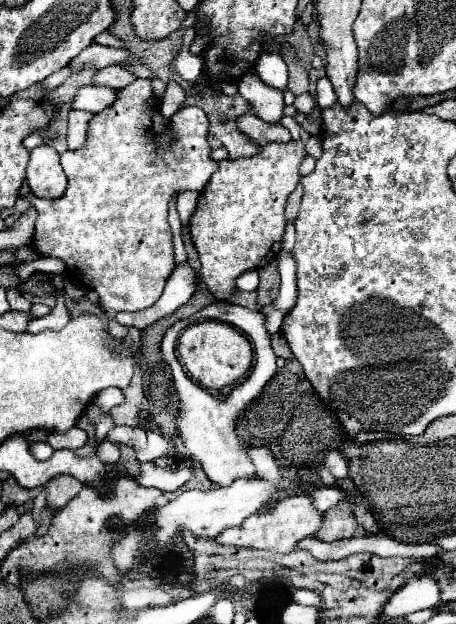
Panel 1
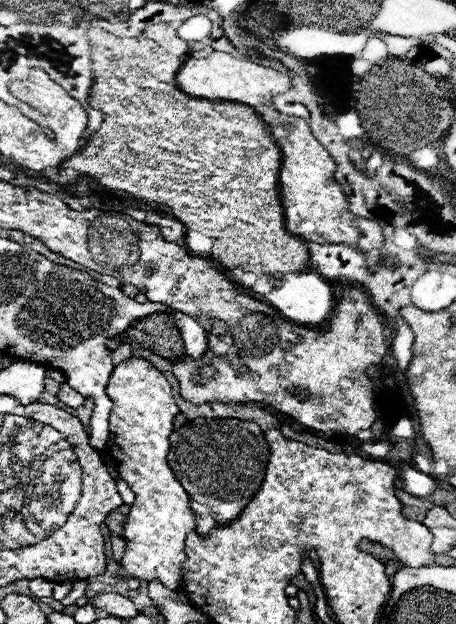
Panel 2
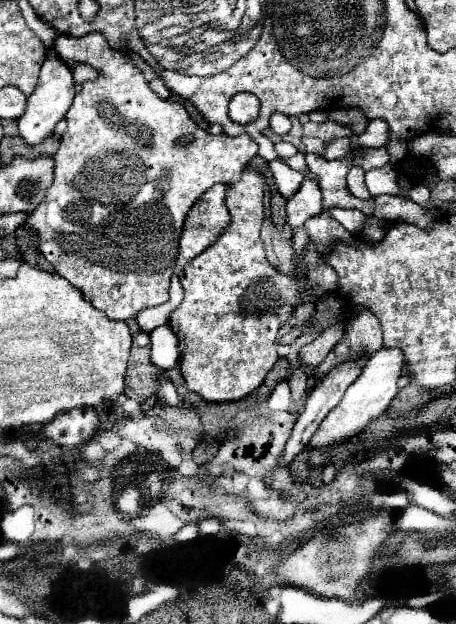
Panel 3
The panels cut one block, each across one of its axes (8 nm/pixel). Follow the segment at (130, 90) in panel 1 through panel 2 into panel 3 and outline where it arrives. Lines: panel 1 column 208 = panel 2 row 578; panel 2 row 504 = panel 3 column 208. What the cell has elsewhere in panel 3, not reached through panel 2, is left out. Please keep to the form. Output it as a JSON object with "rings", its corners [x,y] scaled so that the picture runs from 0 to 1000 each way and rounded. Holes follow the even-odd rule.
{"rings":[[[193,51],[180,61],[158,61],[158,58],[140,58],[127,54],[123,61],[123,83],[132,87],[132,93],[145,99],[149,109],[158,109],[162,103],[193,103],[206,112],[215,112],[215,125],[206,131],[184,131],[180,135],[180,147],[167,151],[149,183],[145,183],[145,196],[149,205],[132,224],[132,237],[118,247],[118,292],[101,308],[101,317],[88,324],[88,330],[61,343],[57,349],[57,365],[66,372],[75,372],[83,378],[83,404],[118,426],[123,439],[132,439],[136,446],[145,446],[158,458],[167,458],[184,481],[197,484],[206,494],[232,500],[232,506],[241,513],[281,513],[281,510],[298,510],[298,503],[311,494],[329,494],[329,490],[351,490],[360,484],[368,484],[368,462],[373,462],[373,442],[382,433],[382,420],[390,410],[390,385],[395,385],[395,372],[404,362],[404,353],[417,340],[417,333],[434,324],[434,317],[469,295],[509,295],[526,288],[531,269],[561,250],[566,244],[566,231],[544,218],[544,215],[526,215],[526,218],[500,218],[500,215],[461,215],[447,205],[439,205],[417,183],[408,179],[408,173],[395,163],[368,163],[346,157],[342,147],[333,147],[333,141],[325,138],[316,119],[307,109],[298,109],[298,103],[285,96],[276,80],[250,80],[237,74],[237,64],[228,61],[228,54],[219,51]]]}

